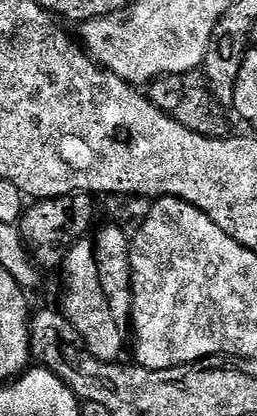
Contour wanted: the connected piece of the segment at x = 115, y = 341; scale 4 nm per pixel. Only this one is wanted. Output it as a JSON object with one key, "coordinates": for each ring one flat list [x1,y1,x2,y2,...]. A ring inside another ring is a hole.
{"coordinates":[[75,241,66,252,66,261,60,267,60,273,66,277,66,287,62,290,60,309,72,324,72,328,76,328,85,349,90,350,92,356,105,362,119,361,123,357,121,354,124,334,116,328,111,309,108,308,108,300,104,296,103,289,100,288,93,241]]}

